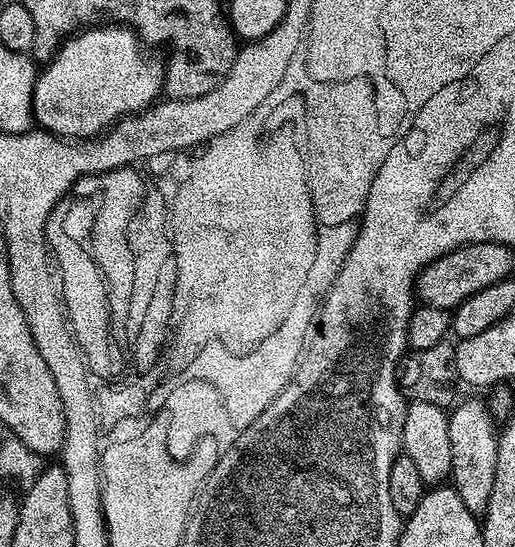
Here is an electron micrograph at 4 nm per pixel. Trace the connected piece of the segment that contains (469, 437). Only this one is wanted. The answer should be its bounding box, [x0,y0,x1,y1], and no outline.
[449,399,497,514]

